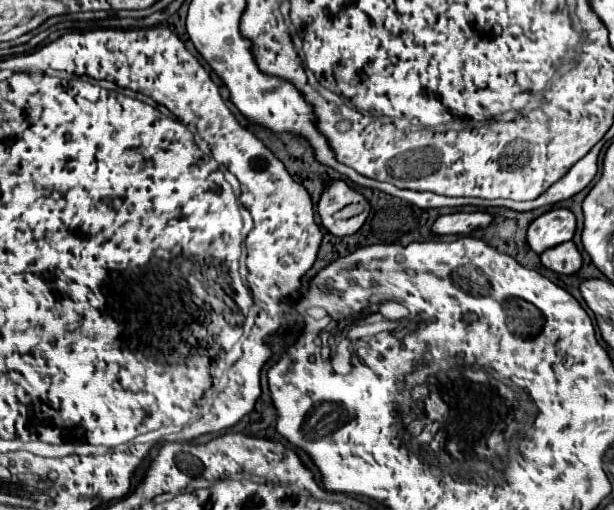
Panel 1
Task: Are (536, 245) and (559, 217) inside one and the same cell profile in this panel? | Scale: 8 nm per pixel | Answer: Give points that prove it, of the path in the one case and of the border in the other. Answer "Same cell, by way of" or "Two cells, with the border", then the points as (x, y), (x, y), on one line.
Same cell, by way of (543, 226)

